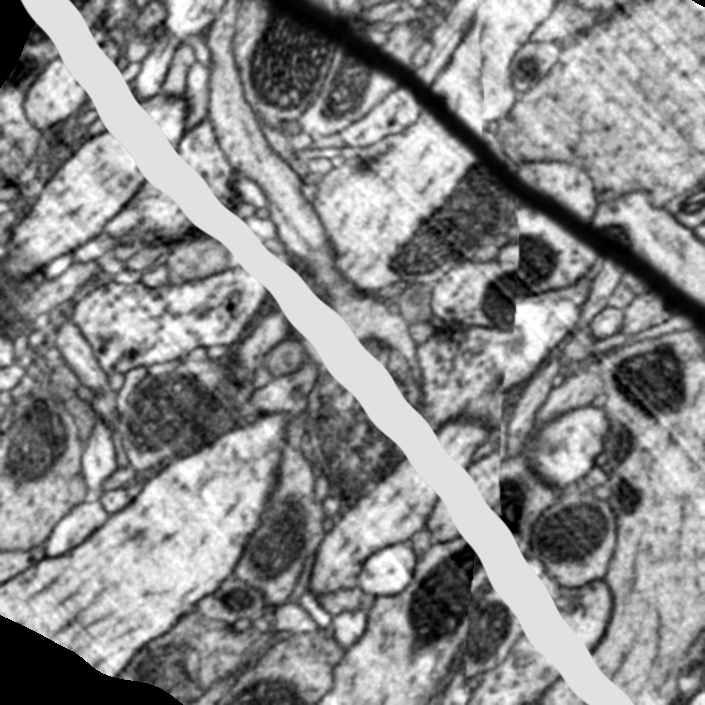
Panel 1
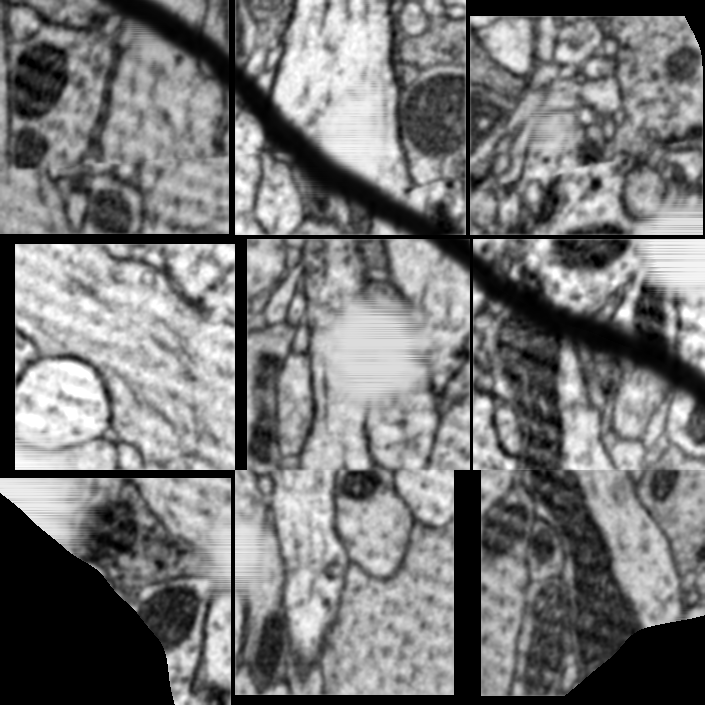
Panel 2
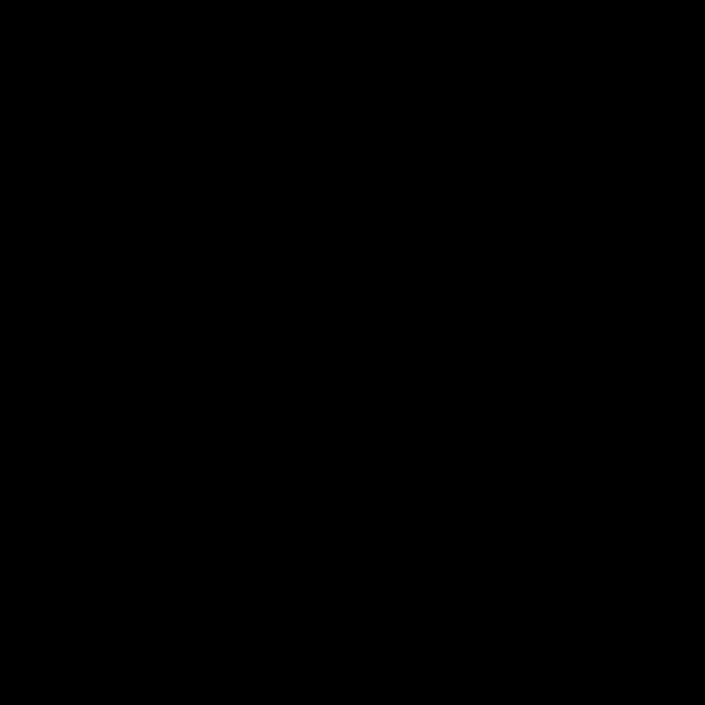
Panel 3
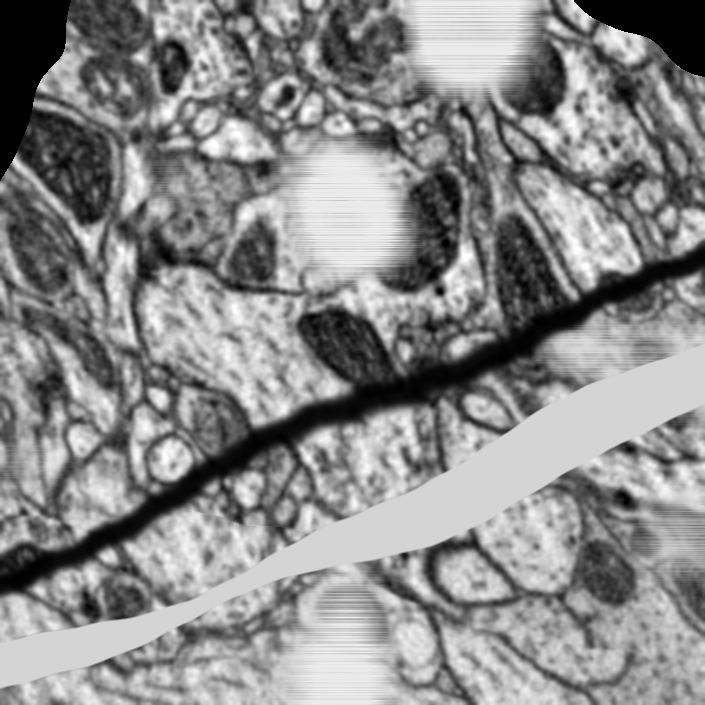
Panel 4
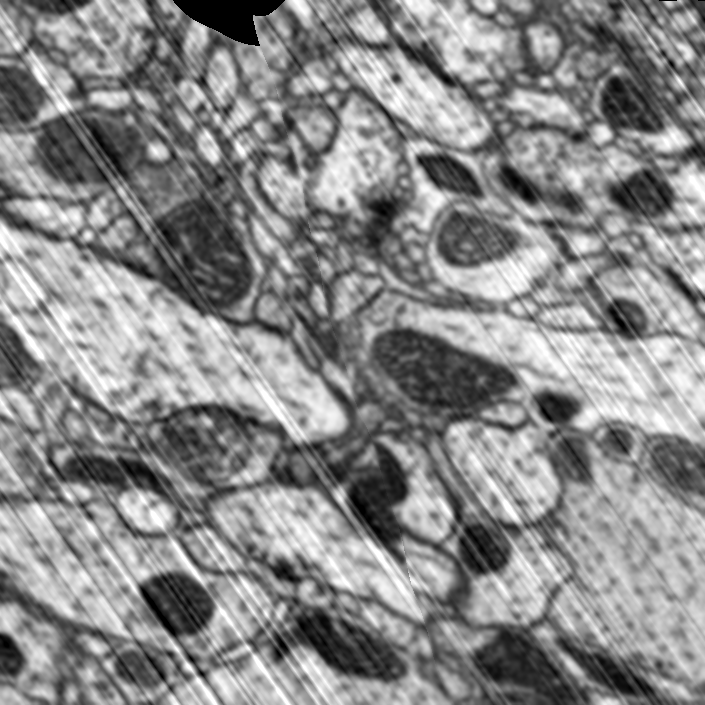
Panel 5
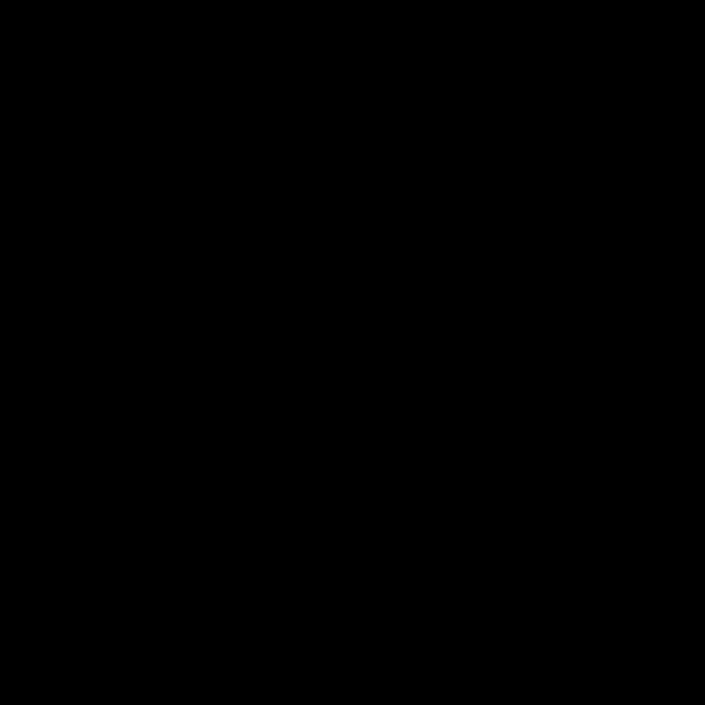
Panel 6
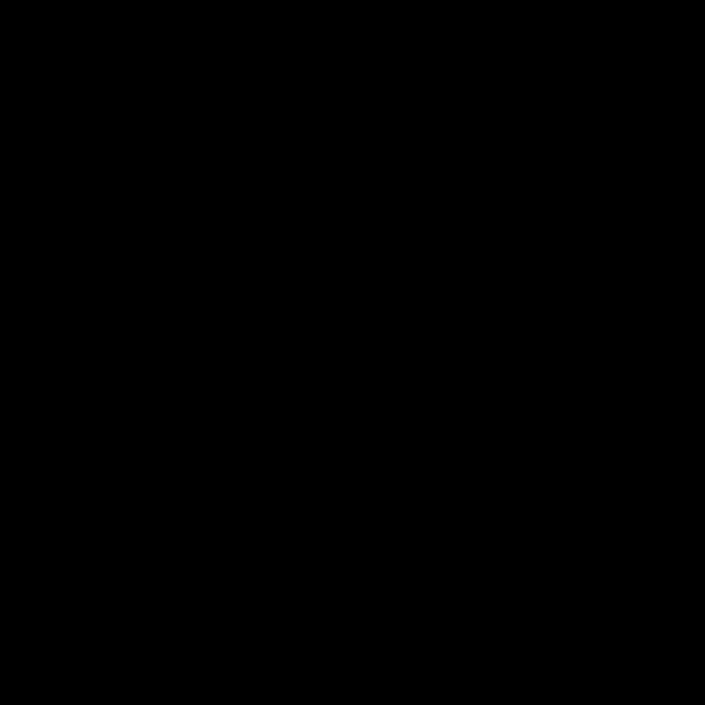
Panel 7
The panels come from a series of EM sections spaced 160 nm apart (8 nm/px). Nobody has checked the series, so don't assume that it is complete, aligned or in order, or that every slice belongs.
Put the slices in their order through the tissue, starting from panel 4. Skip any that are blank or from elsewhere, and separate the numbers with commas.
4, 2, 5, 1

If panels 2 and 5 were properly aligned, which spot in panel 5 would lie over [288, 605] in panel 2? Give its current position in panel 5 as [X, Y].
[561, 663]

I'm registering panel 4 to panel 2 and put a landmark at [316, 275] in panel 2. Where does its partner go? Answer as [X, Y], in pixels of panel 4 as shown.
[251, 485]

